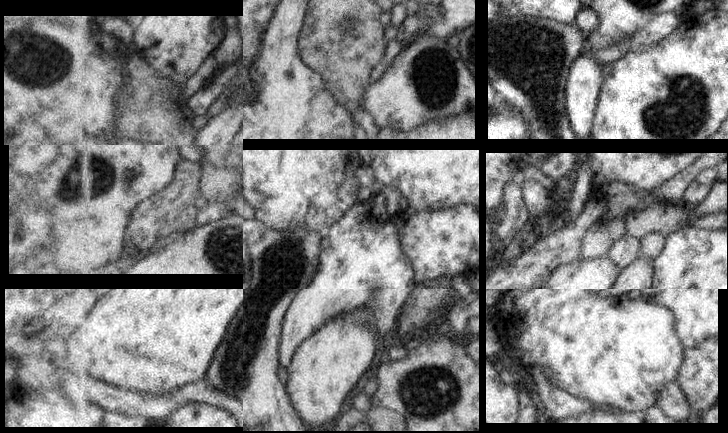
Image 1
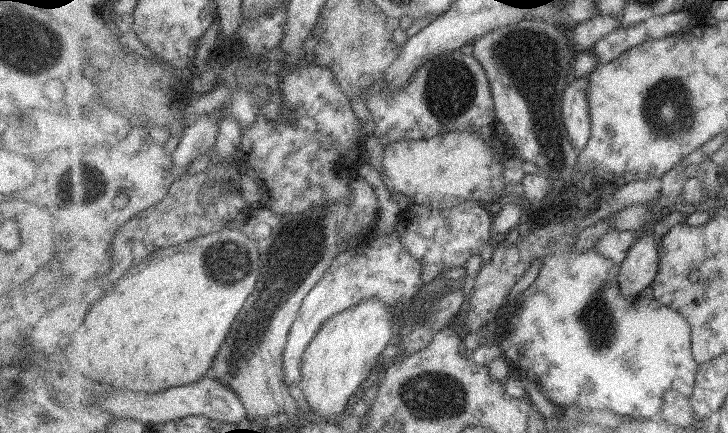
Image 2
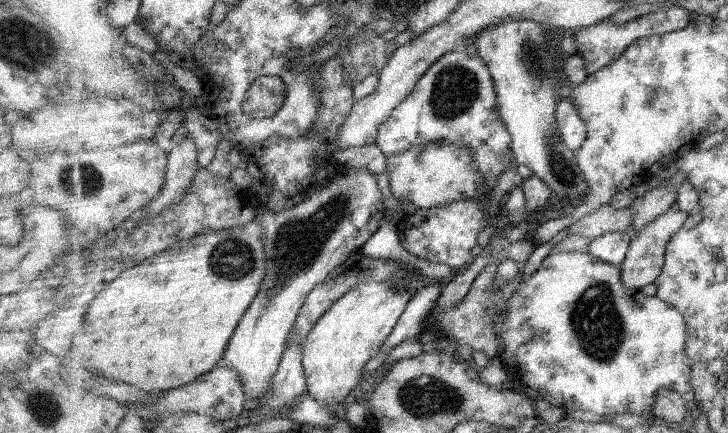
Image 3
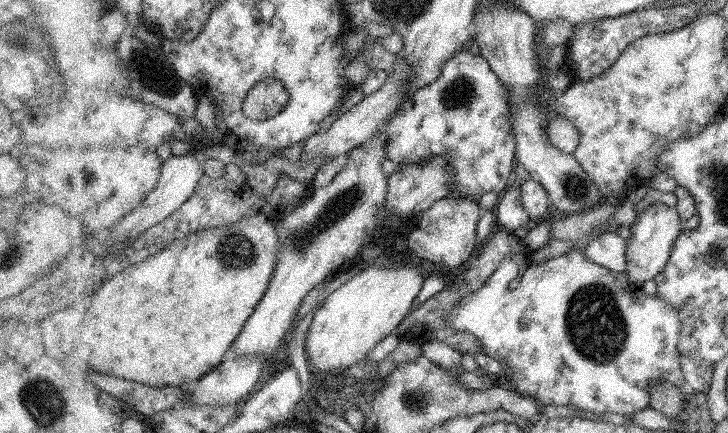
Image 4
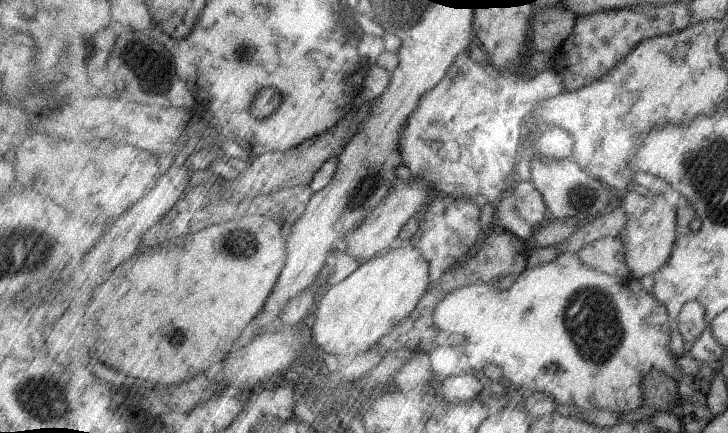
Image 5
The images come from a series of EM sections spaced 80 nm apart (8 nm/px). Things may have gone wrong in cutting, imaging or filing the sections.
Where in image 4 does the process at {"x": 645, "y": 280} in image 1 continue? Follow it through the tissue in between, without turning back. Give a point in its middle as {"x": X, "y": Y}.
{"x": 650, "y": 243}

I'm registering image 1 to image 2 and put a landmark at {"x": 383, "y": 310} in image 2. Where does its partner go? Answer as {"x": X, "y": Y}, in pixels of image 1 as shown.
{"x": 376, "y": 308}

